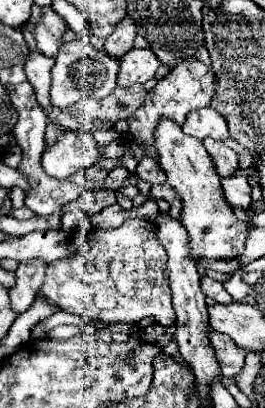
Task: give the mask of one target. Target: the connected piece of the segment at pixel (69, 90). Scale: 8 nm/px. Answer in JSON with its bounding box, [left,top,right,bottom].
[51,38,119,110]

